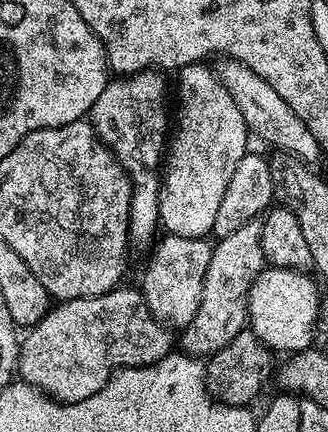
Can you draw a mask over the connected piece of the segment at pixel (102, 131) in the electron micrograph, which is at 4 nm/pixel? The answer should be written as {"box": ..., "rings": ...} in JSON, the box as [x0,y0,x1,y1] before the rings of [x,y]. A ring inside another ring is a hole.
{"box":[89,69,169,246],"rings":[[[155,69],[116,76],[108,80],[105,91],[97,95],[97,103],[93,103],[89,114],[96,135],[110,147],[131,180],[129,241],[132,246],[150,246],[161,229],[159,187],[161,166],[165,161],[165,146],[169,141],[167,85],[163,82],[163,77],[164,74]]]}

